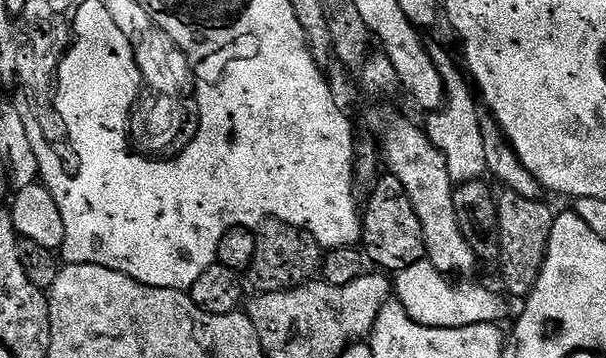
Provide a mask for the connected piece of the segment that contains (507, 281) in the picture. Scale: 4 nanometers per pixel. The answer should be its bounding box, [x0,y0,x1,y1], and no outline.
[496,189,554,297]

